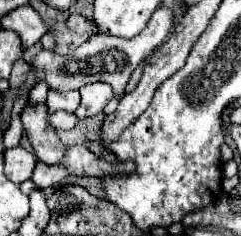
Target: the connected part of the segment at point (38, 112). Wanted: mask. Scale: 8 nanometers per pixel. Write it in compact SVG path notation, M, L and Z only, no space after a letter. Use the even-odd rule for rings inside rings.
M27 102L25 108L21 110L21 122L25 134L29 136L29 142L35 148L37 160L45 164L59 164L67 154L67 146L55 134L55 128L51 128L47 116L49 112L45 104Z

